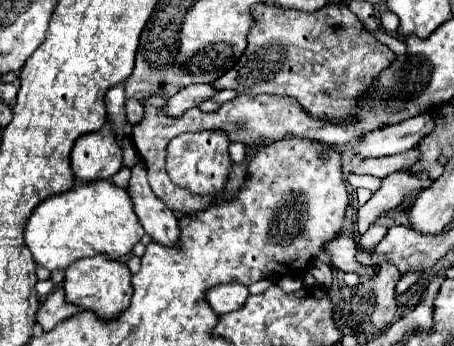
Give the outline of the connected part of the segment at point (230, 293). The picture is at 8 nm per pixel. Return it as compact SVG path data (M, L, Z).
M218 284L206 292L206 302L216 314L228 314L240 308L248 298L248 288L240 284Z

